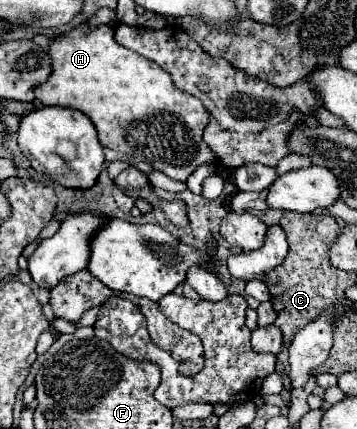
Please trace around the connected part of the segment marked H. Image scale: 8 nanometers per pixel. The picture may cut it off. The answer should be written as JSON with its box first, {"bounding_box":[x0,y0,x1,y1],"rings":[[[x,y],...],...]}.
{"bounding_box":[35,24,217,182],"rings":[[[109,24],[95,30],[77,26],[51,44],[49,56],[53,60],[53,74],[49,82],[35,90],[37,102],[43,106],[67,106],[85,112],[93,120],[103,146],[127,156],[127,126],[153,126],[153,132],[161,138],[145,138],[139,152],[143,152],[145,162],[155,170],[185,182],[195,168],[203,164],[217,166],[217,156],[203,142],[203,130],[209,122],[209,110],[203,102],[179,90],[171,76],[155,62],[117,46]]]}

